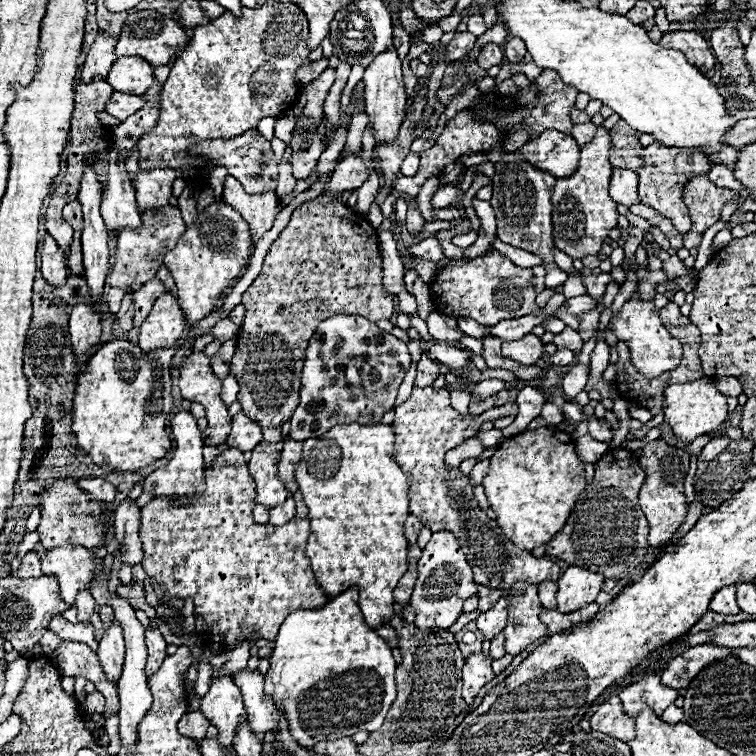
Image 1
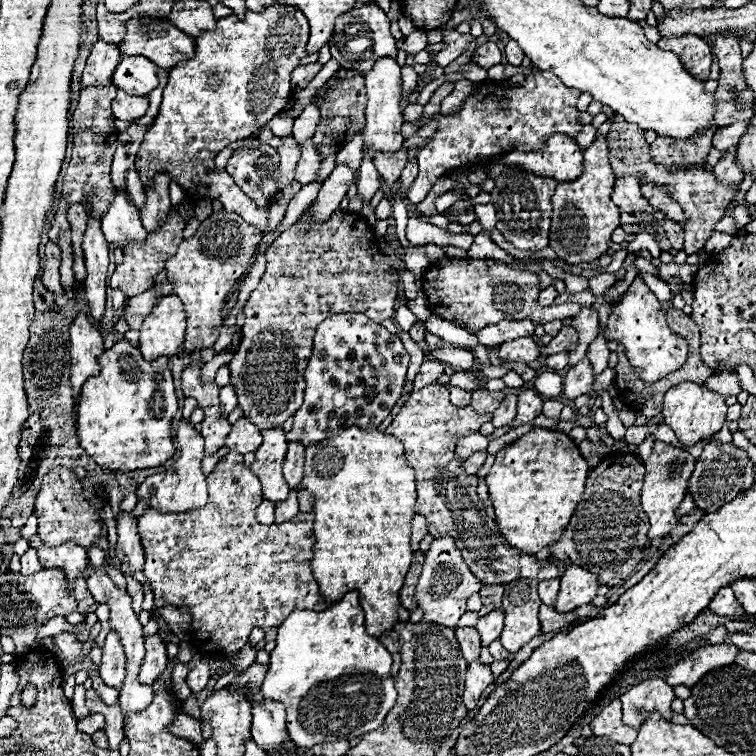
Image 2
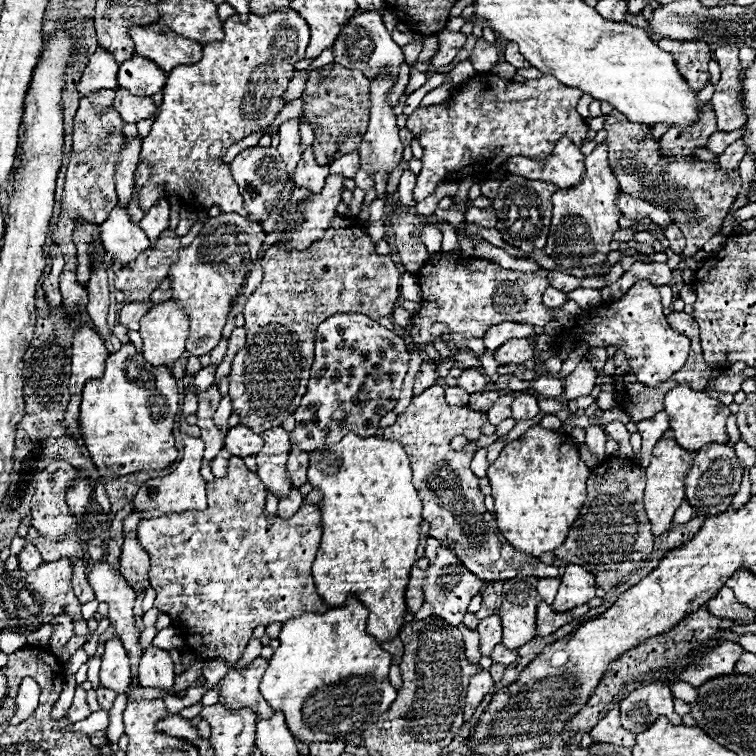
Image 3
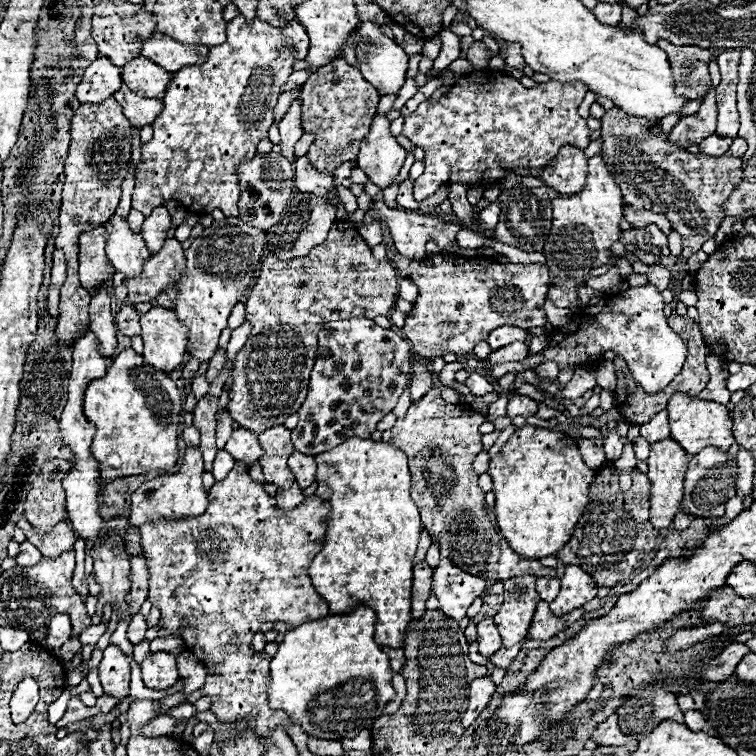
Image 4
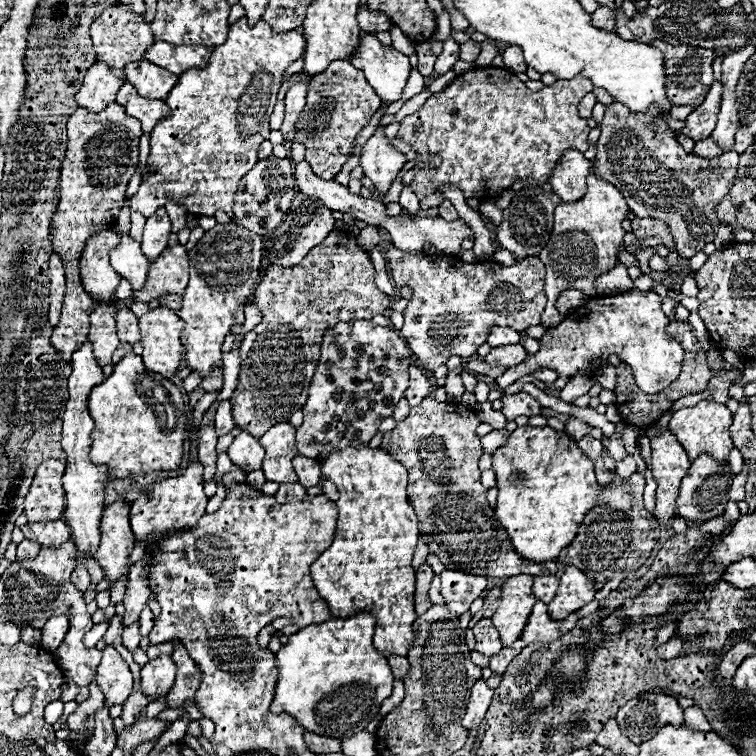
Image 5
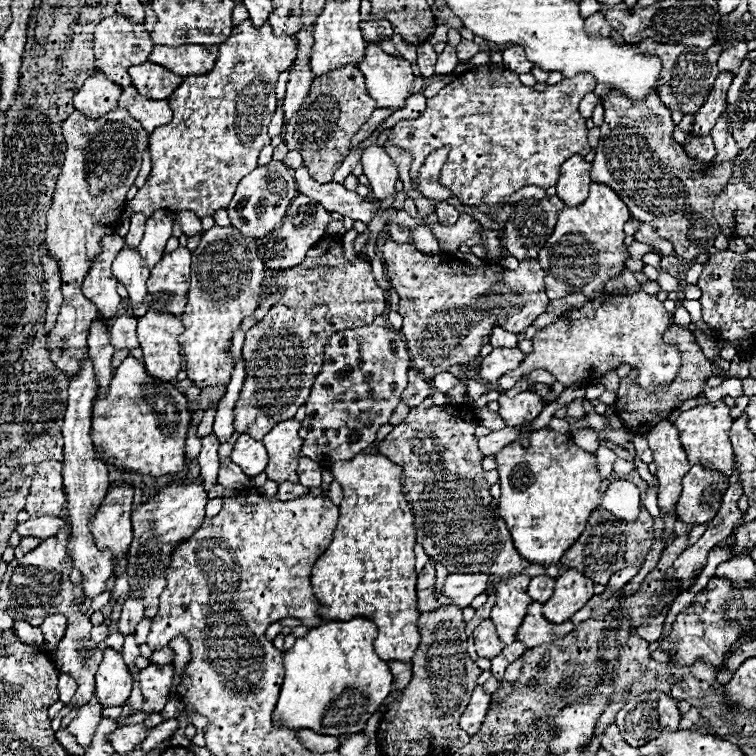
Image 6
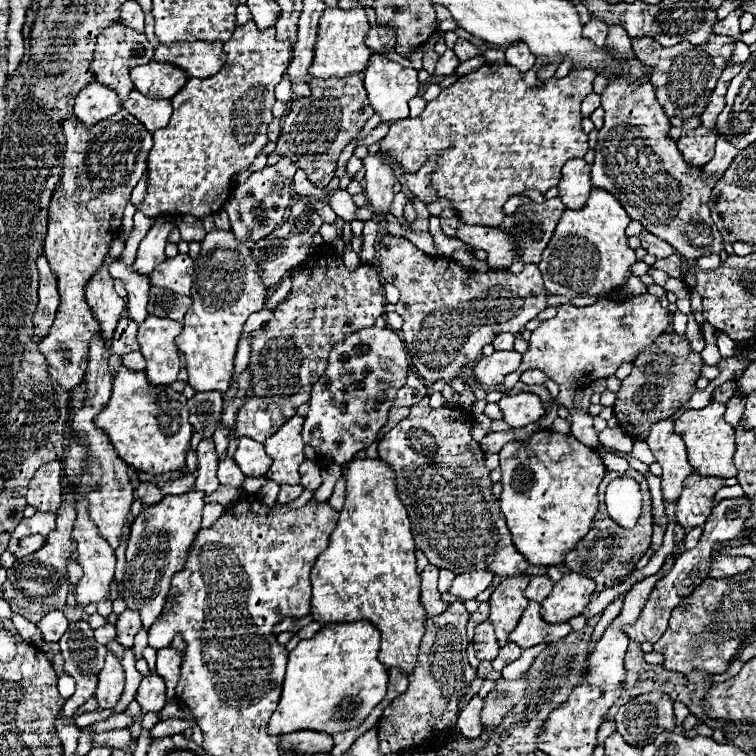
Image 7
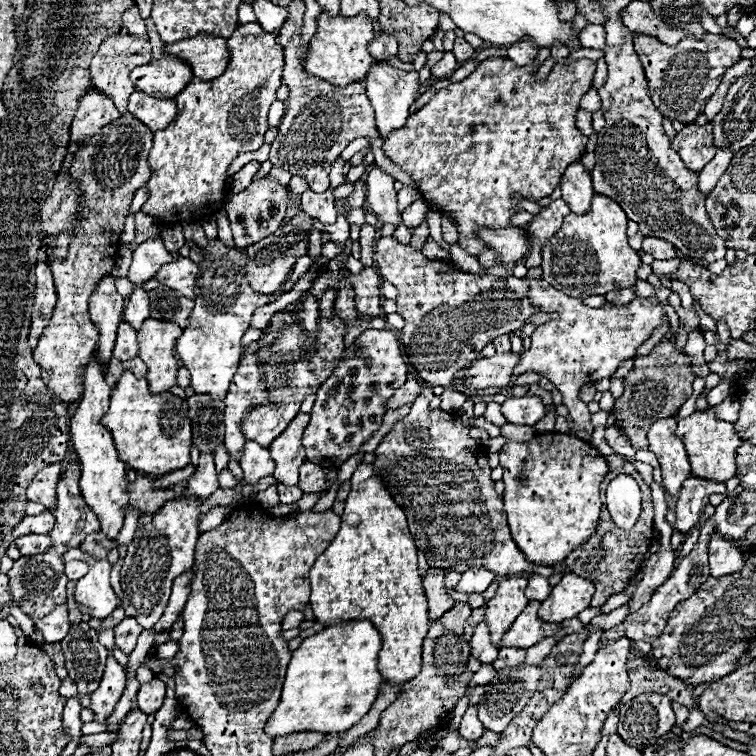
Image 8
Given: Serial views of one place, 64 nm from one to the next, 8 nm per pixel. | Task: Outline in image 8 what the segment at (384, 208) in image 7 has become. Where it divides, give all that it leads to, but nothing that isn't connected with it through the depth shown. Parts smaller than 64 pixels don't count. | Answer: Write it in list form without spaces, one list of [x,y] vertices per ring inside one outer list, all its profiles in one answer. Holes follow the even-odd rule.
[[[372,164],[366,174],[366,202],[382,224],[400,224],[394,178],[376,164]]]

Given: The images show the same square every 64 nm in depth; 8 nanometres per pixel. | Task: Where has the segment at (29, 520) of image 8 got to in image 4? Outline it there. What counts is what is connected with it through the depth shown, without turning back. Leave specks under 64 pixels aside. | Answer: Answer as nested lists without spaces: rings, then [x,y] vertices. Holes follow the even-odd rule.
[[[66,524],[56,526],[56,530],[52,530],[52,532],[42,532],[42,530],[32,528],[26,532],[26,538],[42,552],[44,558],[60,556],[62,552],[72,550],[74,542],[76,542],[76,534]]]

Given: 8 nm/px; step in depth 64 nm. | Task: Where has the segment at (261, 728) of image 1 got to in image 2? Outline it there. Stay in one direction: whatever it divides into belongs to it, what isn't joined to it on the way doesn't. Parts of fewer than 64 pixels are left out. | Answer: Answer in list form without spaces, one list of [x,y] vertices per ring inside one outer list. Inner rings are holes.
[[[250,696],[250,706],[252,706],[252,738],[262,750],[274,750],[288,738],[286,732],[286,722],[284,722],[284,706],[276,704],[272,700],[256,702]]]

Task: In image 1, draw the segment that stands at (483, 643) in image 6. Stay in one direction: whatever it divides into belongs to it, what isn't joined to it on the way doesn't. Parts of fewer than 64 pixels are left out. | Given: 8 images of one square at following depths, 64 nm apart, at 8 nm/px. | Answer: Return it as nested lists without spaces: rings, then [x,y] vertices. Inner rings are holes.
[[[502,596],[494,608],[490,608],[488,612],[482,612],[478,618],[476,618],[476,624],[478,624],[478,630],[484,634],[484,638],[494,638],[496,634],[500,634],[506,626],[506,620],[508,620],[508,602],[506,598]]]

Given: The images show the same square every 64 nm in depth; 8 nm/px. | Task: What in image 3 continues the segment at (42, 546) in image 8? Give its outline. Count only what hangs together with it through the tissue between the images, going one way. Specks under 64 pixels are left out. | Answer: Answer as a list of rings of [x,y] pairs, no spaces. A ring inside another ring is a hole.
[[[26,544],[24,550],[18,554],[18,562],[20,562],[20,570],[32,572],[42,564],[42,558],[40,558],[40,552],[36,550],[34,544]]]

